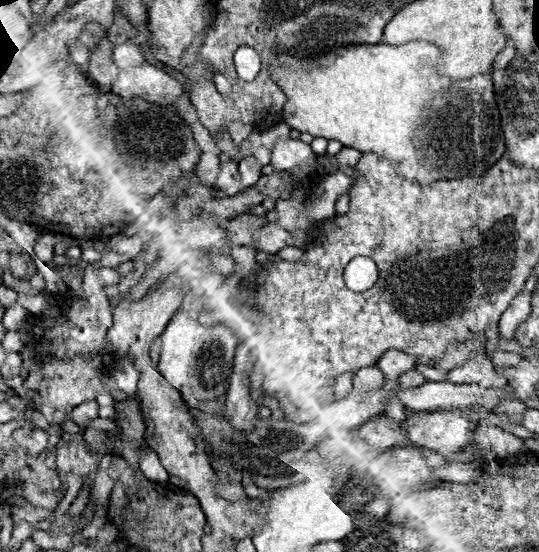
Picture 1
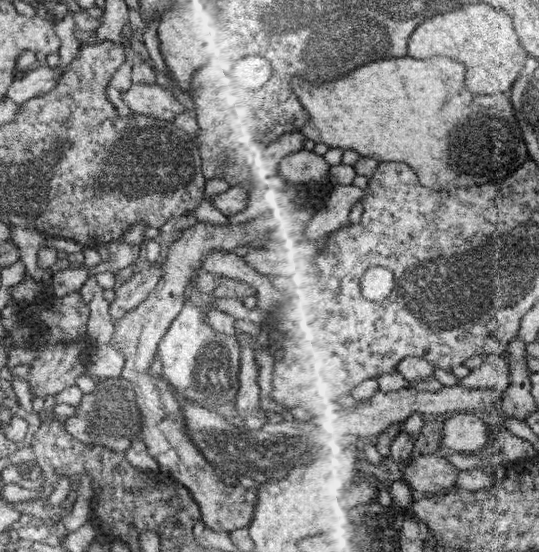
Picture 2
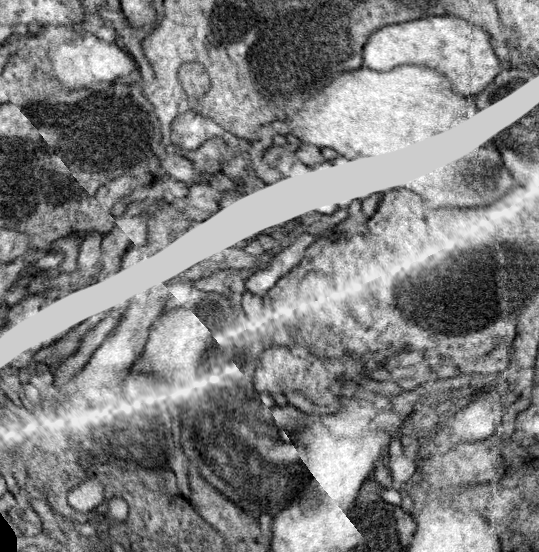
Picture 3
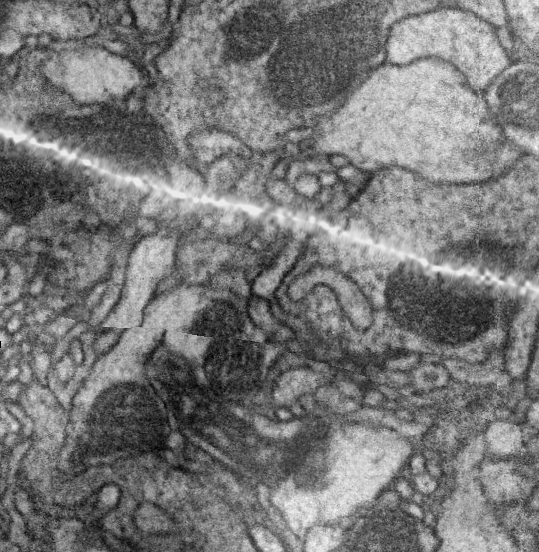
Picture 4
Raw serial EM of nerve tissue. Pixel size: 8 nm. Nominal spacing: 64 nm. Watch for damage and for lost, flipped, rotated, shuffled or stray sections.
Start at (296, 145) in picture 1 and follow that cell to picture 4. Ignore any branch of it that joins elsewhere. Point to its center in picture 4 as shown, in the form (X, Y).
(309, 185)

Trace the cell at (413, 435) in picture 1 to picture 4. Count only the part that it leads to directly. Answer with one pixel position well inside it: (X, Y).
(507, 437)

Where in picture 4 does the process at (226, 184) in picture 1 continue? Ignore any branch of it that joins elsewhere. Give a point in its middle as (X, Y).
(188, 183)

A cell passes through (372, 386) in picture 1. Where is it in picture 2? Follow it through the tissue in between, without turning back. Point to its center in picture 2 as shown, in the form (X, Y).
(387, 383)

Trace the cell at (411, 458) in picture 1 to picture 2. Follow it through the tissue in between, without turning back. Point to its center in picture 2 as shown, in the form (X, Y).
(425, 474)

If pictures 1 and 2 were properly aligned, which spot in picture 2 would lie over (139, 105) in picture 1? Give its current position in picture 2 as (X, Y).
(152, 130)

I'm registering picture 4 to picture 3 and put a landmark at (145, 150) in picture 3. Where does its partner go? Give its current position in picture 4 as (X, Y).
(157, 167)

